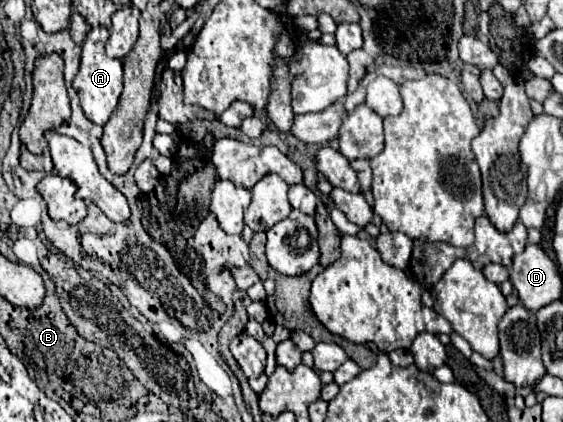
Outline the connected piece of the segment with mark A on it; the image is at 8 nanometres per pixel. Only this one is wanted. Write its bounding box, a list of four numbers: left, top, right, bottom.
[74,26,122,126]

